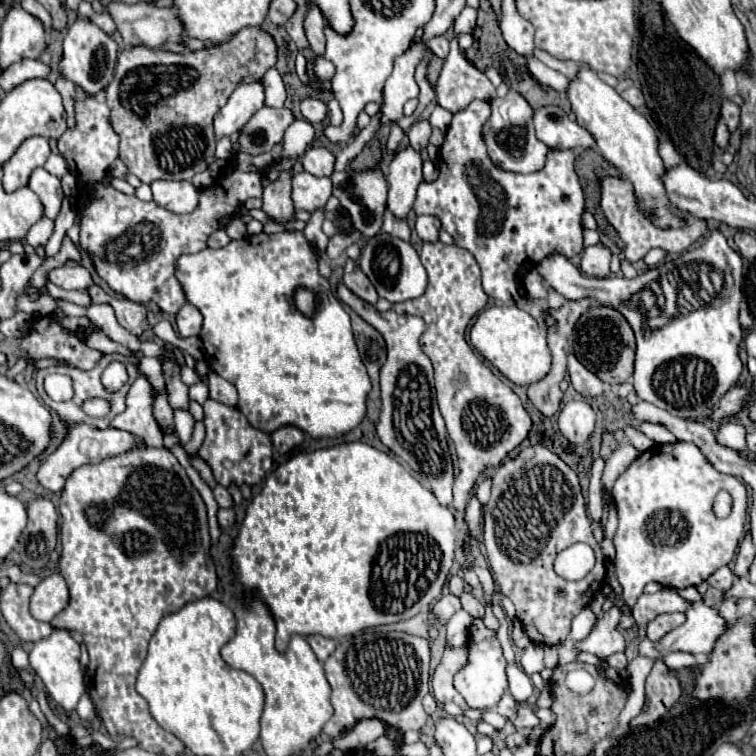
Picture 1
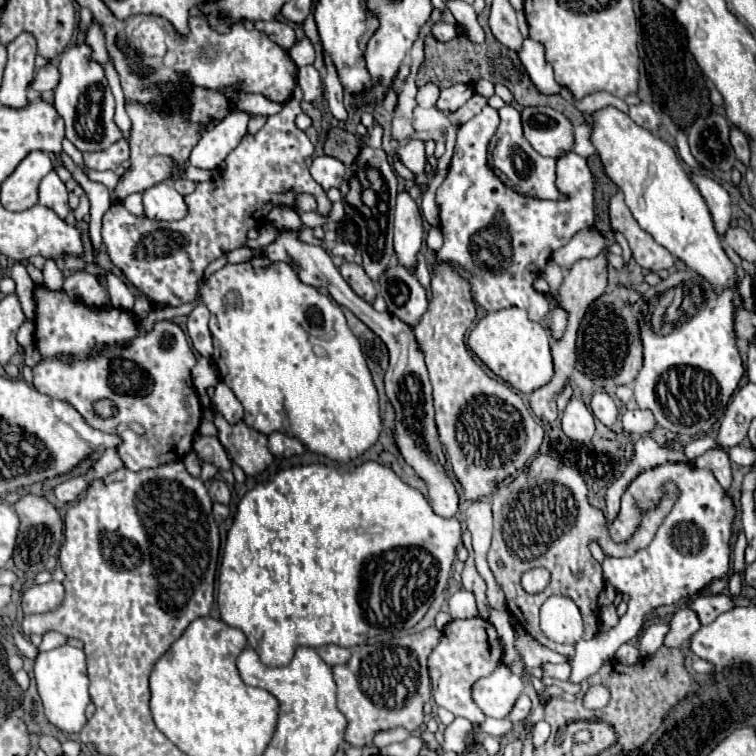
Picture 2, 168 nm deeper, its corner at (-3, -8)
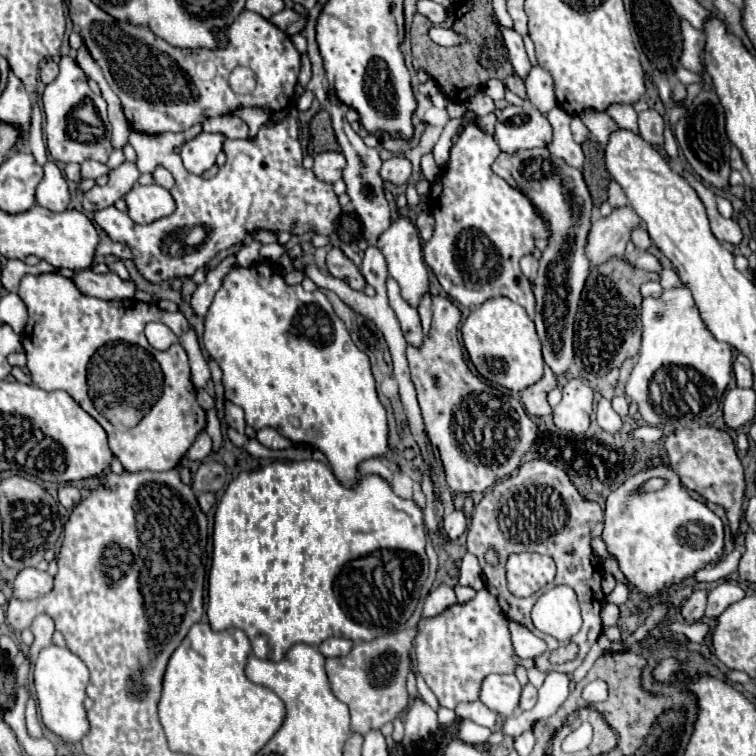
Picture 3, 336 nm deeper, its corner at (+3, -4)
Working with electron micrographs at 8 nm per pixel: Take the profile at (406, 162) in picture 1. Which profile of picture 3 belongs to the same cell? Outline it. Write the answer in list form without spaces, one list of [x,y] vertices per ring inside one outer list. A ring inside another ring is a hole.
[[[400,216],[390,224],[390,228],[386,232],[382,232],[378,236],[376,246],[378,246],[378,250],[384,254],[384,258],[388,262],[390,276],[400,284],[404,300],[410,306],[418,308],[424,294],[430,292],[430,286],[428,286],[428,268],[426,268],[426,262],[424,262],[424,256],[422,256],[422,246],[420,246],[420,236],[416,232],[416,226],[410,222],[410,218]]]

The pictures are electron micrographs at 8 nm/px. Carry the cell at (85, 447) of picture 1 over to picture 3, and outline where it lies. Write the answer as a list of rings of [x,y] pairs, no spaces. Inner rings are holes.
[[[62,484],[58,488],[58,500],[66,510],[72,510],[80,502],[80,492],[78,492],[78,488],[74,488],[70,484]]]

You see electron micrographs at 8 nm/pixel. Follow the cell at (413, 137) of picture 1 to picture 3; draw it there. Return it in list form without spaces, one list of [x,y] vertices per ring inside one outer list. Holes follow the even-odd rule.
[[[390,158],[380,168],[380,178],[394,186],[404,186],[410,180],[412,164],[406,158]]]

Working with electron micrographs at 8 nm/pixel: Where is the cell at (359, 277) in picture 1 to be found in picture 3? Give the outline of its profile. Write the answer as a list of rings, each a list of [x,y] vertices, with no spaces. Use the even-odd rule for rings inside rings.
[[[332,248],[326,254],[326,268],[334,278],[340,278],[346,284],[350,284],[350,288],[364,290],[364,286],[366,286],[364,276],[360,274],[358,266],[340,248]]]

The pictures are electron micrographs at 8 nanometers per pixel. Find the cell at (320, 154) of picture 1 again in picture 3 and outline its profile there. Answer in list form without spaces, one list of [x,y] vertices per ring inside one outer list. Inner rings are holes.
[[[322,152],[314,156],[314,174],[324,182],[336,182],[342,178],[346,158],[342,152]]]

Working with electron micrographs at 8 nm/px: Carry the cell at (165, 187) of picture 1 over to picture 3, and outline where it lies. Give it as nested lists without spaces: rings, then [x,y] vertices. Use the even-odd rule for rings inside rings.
[[[136,184],[126,196],[126,212],[136,224],[150,224],[174,212],[176,204],[170,192],[158,184],[140,186]]]

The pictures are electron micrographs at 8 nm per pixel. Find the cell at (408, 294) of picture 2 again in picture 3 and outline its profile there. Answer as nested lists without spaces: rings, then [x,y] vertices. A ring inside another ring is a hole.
[[[388,278],[388,298],[390,298],[390,308],[396,312],[400,326],[402,326],[402,334],[406,338],[406,342],[410,346],[420,348],[424,344],[424,334],[422,334],[422,326],[420,326],[420,316],[418,310],[412,308],[402,296],[400,296],[400,286],[396,284],[396,280]]]

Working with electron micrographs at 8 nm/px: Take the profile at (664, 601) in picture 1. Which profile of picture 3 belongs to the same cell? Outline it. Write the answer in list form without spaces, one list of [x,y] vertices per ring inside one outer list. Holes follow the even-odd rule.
[[[722,582],[716,588],[710,590],[708,594],[708,604],[706,604],[706,618],[718,618],[730,604],[742,600],[746,592],[738,582]]]

